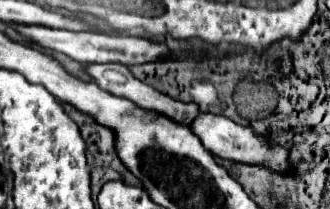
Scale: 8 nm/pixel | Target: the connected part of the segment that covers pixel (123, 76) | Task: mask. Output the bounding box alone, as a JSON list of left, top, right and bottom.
[84,64,198,124]

